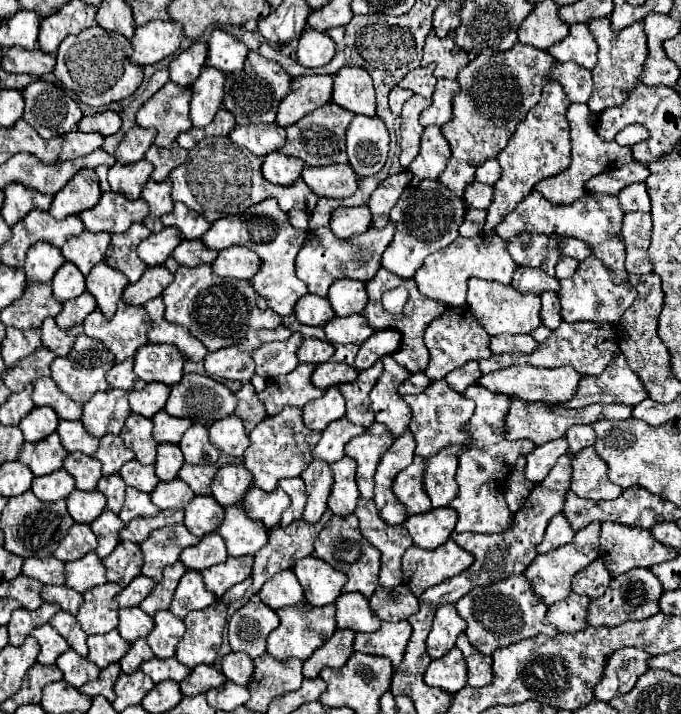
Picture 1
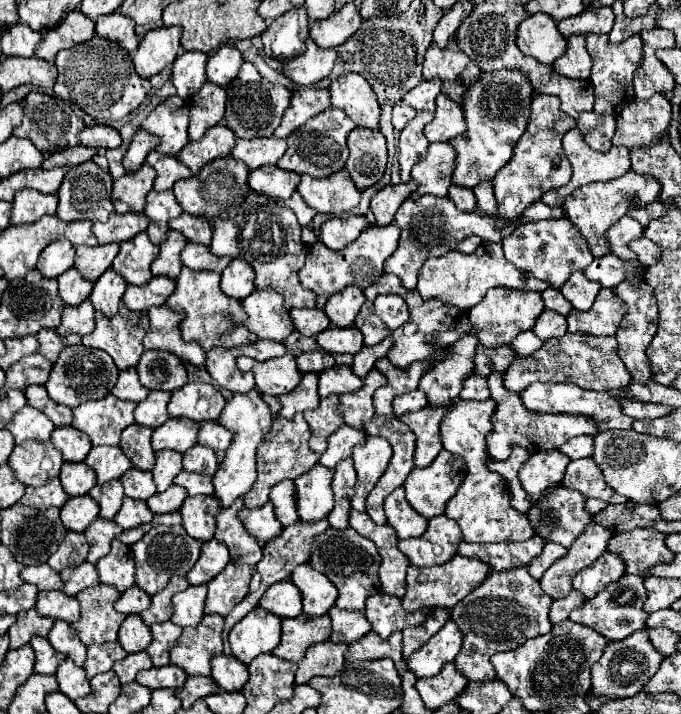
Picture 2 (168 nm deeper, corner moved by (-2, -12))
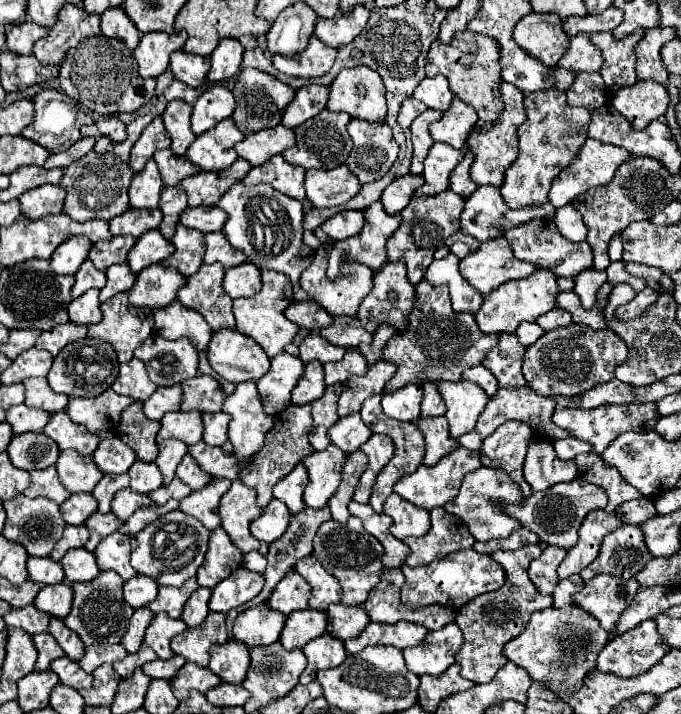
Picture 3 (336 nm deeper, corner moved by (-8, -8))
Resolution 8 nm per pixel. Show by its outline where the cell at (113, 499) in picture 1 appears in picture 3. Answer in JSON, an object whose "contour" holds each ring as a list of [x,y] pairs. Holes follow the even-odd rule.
{"contour":[[[106,474],[94,488],[92,496],[98,500],[98,512],[106,514],[110,512],[110,502],[112,502],[112,496],[122,490],[122,488],[128,488],[128,474]]]}

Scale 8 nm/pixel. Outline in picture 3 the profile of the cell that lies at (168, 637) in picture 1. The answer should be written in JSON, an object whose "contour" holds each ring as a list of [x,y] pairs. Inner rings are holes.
{"contour":[[[156,614],[152,624],[146,630],[144,644],[150,646],[158,658],[168,660],[174,656],[174,652],[170,650],[170,640],[174,634],[180,634],[182,630],[186,630],[186,624],[182,620],[174,620],[170,616]]]}

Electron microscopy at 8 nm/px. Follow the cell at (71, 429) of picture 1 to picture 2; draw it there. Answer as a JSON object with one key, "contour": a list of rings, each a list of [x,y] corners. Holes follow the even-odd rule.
{"contour":[[[66,426],[66,428],[56,428],[52,432],[52,444],[62,452],[62,458],[66,462],[84,462],[88,452],[92,450],[92,444],[90,444],[90,438],[72,428],[72,426]]]}

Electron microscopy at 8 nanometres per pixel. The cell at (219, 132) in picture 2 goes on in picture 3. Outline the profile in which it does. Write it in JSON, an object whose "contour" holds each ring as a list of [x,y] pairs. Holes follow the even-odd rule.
{"contour":[[[232,118],[222,120],[212,130],[196,136],[186,152],[186,158],[202,170],[226,170],[238,158],[234,144],[242,138],[244,134],[236,128]]]}

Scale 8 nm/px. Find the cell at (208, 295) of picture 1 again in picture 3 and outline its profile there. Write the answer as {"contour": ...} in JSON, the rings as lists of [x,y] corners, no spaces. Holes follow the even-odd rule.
{"contour":[[[202,264],[202,268],[192,274],[178,292],[178,300],[186,308],[200,312],[212,330],[236,326],[232,314],[232,298],[224,292],[222,278],[222,264]]]}

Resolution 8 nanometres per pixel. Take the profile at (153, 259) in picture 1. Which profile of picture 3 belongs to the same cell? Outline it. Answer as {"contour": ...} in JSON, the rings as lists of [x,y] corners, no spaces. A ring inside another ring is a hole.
{"contour":[[[178,224],[172,244],[176,246],[176,252],[170,258],[162,260],[162,266],[174,268],[184,276],[192,276],[204,260],[204,252],[206,252],[204,234],[186,228],[184,224]]]}

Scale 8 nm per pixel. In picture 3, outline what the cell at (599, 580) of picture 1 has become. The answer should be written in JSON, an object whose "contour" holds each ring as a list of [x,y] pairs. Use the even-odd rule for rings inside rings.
{"contour":[[[622,524],[604,538],[598,558],[588,564],[580,576],[582,580],[590,580],[596,574],[612,574],[628,580],[634,578],[652,558],[654,556],[646,548],[640,524]]]}

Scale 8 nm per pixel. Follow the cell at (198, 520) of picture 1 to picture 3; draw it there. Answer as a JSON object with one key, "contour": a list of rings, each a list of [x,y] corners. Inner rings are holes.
{"contour":[[[212,478],[204,488],[194,490],[190,496],[180,500],[180,510],[184,514],[190,514],[198,518],[208,530],[214,530],[220,526],[220,514],[218,514],[218,502],[222,494],[230,488],[230,480],[226,478]]]}

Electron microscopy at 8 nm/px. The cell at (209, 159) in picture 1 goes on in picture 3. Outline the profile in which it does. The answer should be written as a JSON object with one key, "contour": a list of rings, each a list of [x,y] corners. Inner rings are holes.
{"contour":[[[238,158],[230,168],[220,172],[198,172],[194,176],[188,176],[182,180],[182,186],[188,194],[190,206],[216,206],[218,200],[234,186],[236,182],[242,182],[242,178],[250,170],[250,162],[244,158]]]}

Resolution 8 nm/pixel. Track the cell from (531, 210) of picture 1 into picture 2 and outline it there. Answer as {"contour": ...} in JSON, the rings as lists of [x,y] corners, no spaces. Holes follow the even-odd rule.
{"contour":[[[420,196],[418,200],[406,200],[398,212],[396,212],[396,224],[402,230],[400,242],[396,252],[386,260],[386,272],[396,274],[406,290],[416,288],[416,278],[418,270],[422,264],[432,258],[432,256],[444,256],[450,250],[456,250],[458,242],[462,242],[468,236],[478,236],[484,242],[502,242],[506,236],[510,236],[516,228],[522,226],[518,224],[506,224],[502,226],[500,220],[494,220],[490,214],[478,214],[478,212],[458,212],[456,206],[450,202],[450,198],[440,198],[440,196]]]}

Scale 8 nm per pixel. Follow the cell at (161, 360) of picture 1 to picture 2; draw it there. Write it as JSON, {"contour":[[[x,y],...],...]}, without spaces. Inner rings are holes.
{"contour":[[[146,350],[140,356],[140,362],[136,366],[140,382],[148,390],[168,390],[174,392],[182,388],[188,378],[186,378],[186,366],[182,360],[178,360],[170,352],[156,352],[156,350]]]}

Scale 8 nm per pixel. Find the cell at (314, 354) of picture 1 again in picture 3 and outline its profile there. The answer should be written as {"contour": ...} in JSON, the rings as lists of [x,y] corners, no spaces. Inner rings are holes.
{"contour":[[[310,332],[302,342],[300,342],[300,360],[304,364],[312,362],[312,360],[320,360],[322,364],[326,362],[336,362],[344,356],[346,348],[340,348],[340,346],[334,346],[330,344],[328,340],[324,340],[320,334],[316,332]]]}

